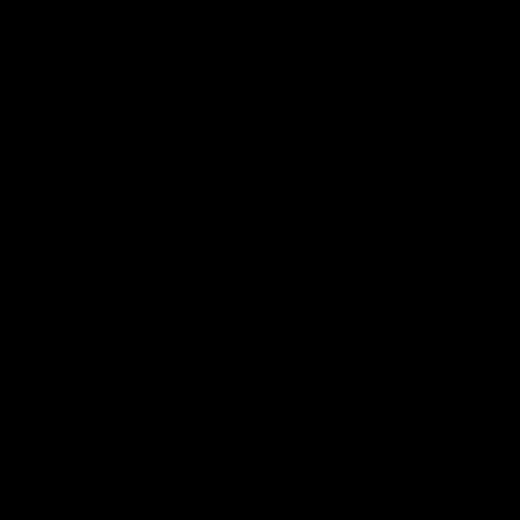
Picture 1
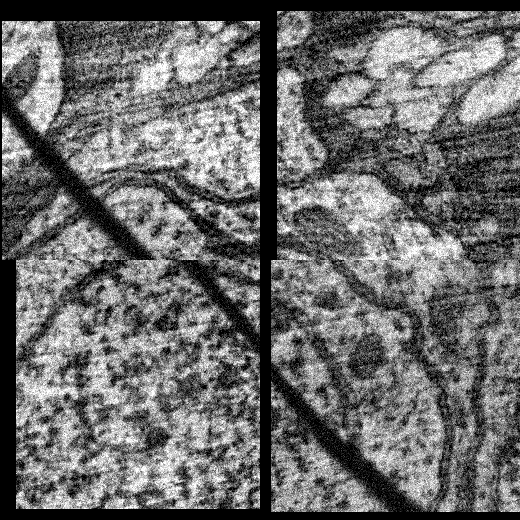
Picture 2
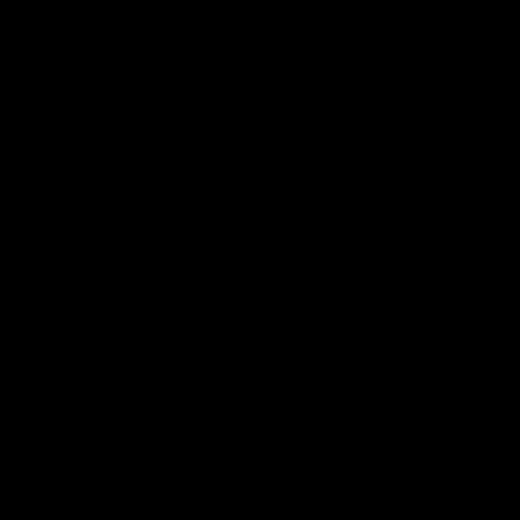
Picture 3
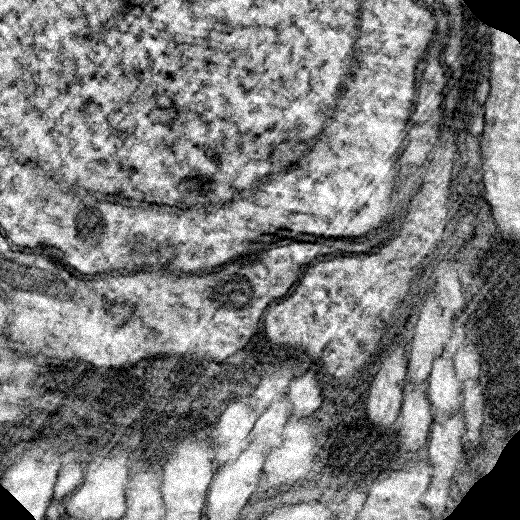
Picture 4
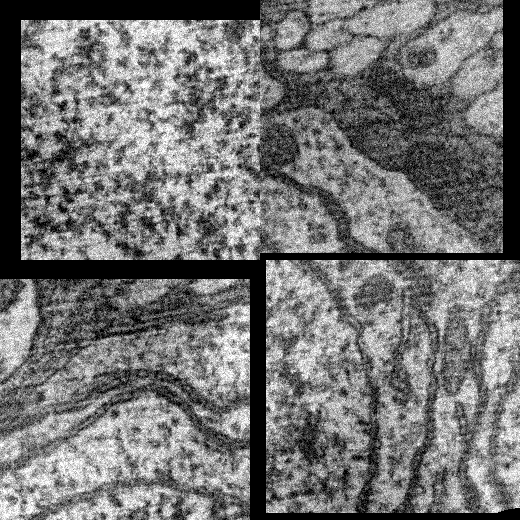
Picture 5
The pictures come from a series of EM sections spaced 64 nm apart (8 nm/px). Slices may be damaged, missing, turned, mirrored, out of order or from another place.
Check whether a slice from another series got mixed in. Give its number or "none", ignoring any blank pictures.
none

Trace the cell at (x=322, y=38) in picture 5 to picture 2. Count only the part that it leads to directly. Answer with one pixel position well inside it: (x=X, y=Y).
(x=399, y=88)

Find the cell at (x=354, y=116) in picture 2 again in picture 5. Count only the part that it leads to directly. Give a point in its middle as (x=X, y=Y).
(x=299, y=62)

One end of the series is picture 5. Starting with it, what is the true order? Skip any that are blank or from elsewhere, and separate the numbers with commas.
5, 4, 2

